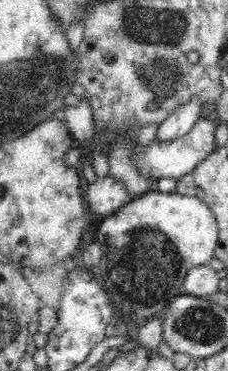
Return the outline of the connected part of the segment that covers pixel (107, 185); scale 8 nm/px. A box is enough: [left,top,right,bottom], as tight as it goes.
[84,173,133,219]

